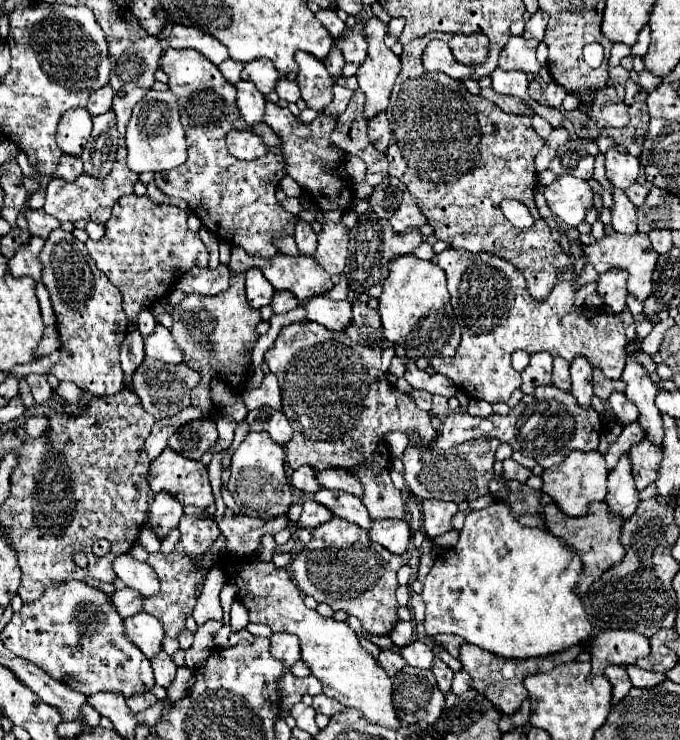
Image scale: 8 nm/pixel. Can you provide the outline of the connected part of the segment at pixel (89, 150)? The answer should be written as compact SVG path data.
M114 110L94 118L94 128L82 152L84 171L95 178L104 178L116 160L118 130Z

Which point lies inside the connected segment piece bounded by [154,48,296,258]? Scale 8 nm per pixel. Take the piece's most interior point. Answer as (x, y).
(234, 199)

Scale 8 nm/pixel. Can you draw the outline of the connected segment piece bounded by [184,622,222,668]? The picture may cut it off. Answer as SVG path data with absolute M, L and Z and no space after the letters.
M206 622L204 626L198 628L198 632L194 636L194 644L186 650L186 656L184 656L184 662L188 668L196 668L210 656L210 652L214 650L212 636L220 628L222 628L222 622Z

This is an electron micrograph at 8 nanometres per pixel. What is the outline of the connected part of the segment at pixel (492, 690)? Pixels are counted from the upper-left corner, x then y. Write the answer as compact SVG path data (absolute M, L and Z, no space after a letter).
M462 644L460 646L460 664L462 664L462 670L470 676L470 686L484 694L502 714L512 714L520 708L520 704L528 698L526 694L526 688L524 688L524 678L530 676L530 674L538 674L538 672L550 672L554 666L558 666L560 662L574 662L576 656L584 650L582 644L578 646L572 646L564 652L558 652L558 654L550 654L550 656L540 656L540 658L528 658L528 660L508 660L508 658L500 658L496 654L490 654L490 652L484 652L482 648L474 646L474 644Z

